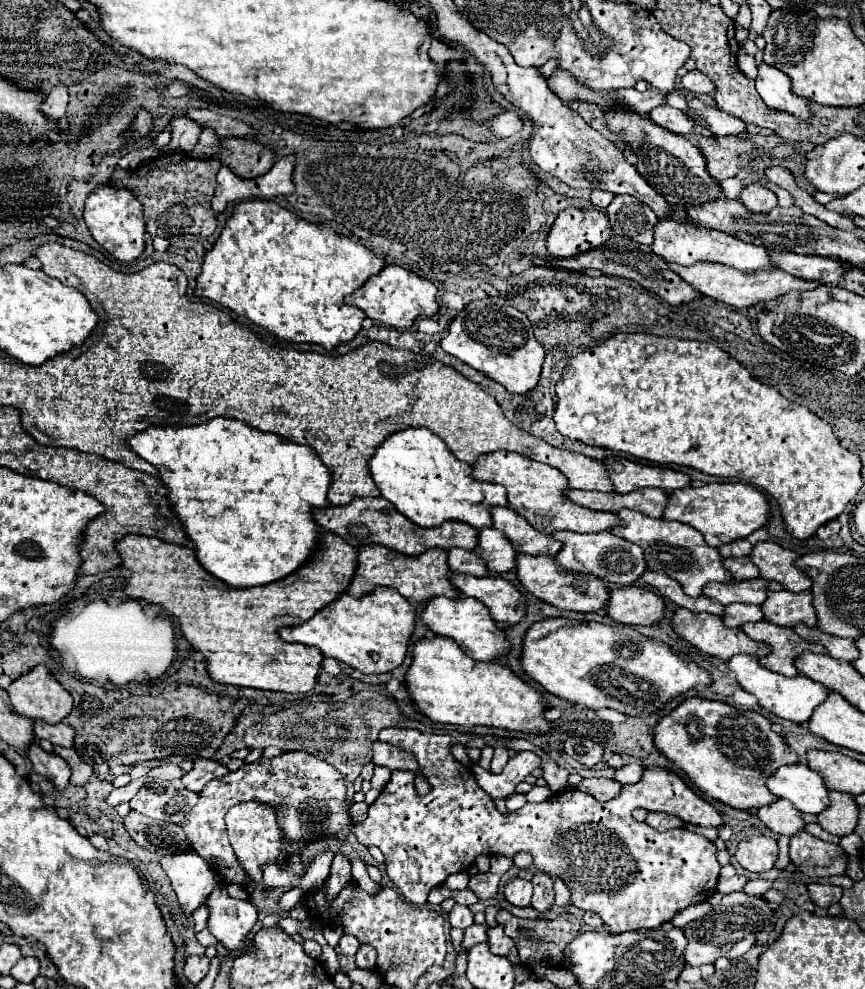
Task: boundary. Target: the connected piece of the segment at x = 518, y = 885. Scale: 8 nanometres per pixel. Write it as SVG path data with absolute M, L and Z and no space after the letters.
M514 877L506 883L504 887L504 897L510 905L516 907L530 907L530 899L532 899L532 883L520 877Z

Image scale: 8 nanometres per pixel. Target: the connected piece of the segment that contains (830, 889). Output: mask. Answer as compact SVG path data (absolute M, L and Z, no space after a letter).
M808 885L808 893L810 893L810 899L818 905L818 907L824 907L828 909L832 903L838 903L840 897L842 897L842 887L836 887L836 885Z

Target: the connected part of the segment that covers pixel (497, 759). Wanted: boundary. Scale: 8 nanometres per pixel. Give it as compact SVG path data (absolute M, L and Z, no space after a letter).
M496 747L494 759L491 761L490 771L492 771L492 773L501 773L509 759L508 749L506 749L506 747Z

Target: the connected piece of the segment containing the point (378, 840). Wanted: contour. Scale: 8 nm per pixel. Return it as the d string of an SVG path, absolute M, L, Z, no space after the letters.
M384 729L378 733L378 739L396 745L402 751L414 753L422 773L432 785L432 791L428 795L418 795L414 789L412 771L392 771L392 779L382 789L380 797L370 805L366 821L354 827L354 833L360 843L380 847L386 857L388 877L414 905L424 905L430 891L442 885L448 875L466 873L474 865L476 857L514 857L520 851L526 851L534 857L538 871L560 877L570 889L570 903L582 911L598 913L604 925L610 927L610 933L654 929L670 921L682 909L708 901L716 893L720 863L716 861L716 847L712 841L702 835L690 833L688 829L670 829L666 833L660 833L656 829L650 829L650 825L646 823L636 823L636 819L632 817L632 811L636 807L644 807L648 811L678 815L685 823L704 827L718 827L722 823L718 809L698 797L674 773L668 773L664 769L646 769L646 777L640 779L640 783L624 785L622 793L606 803L594 799L592 795L586 795L584 791L564 789L542 803L526 803L522 809L504 815L494 807L492 797L482 787L478 787L474 773L454 759L452 745L458 743L454 737L428 735L416 729Z

